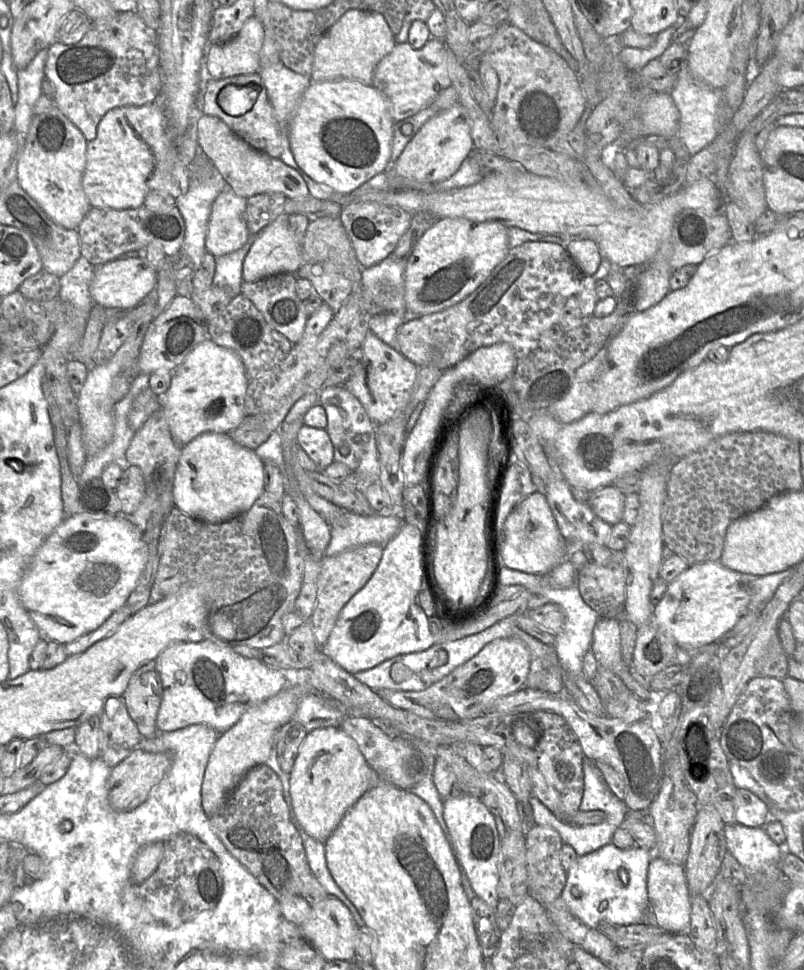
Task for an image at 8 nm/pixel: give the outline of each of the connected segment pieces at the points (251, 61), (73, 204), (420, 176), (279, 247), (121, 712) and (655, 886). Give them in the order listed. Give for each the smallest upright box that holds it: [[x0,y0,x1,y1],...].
[[202,17,263,80],[18,105,92,229],[394,104,474,183],[242,213,302,282],[99,697,142,768],[647,854,692,934]]

